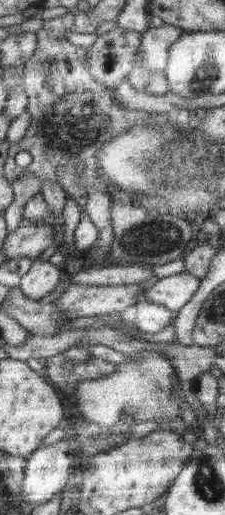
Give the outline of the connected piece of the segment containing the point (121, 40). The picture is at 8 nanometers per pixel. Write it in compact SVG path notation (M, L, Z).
M117 26L99 35L87 52L86 63L90 75L108 87L122 83L132 69L130 63L136 57L140 39L142 33L138 30Z

